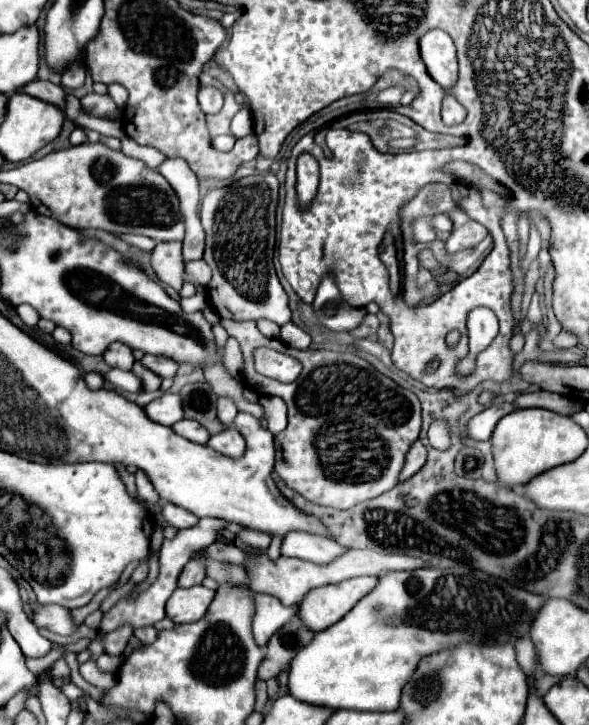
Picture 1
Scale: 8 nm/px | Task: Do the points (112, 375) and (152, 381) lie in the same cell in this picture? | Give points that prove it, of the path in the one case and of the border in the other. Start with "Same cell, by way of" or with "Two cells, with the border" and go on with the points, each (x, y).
Two cells, with the border (132, 370), (136, 375), (140, 376), (141, 382), (143, 382), (143, 390)

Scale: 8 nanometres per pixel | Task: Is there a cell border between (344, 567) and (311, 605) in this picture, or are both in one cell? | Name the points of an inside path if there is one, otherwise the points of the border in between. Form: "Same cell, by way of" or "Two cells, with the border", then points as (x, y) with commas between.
Two cells, with the border (299, 604), (310, 591), (318, 587), (338, 584), (340, 581), (345, 581), (352, 577), (379, 576)

